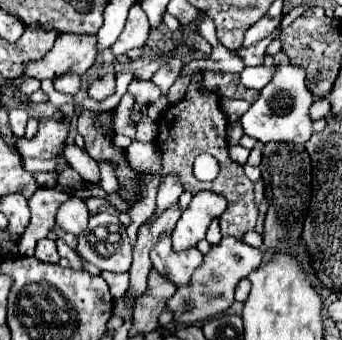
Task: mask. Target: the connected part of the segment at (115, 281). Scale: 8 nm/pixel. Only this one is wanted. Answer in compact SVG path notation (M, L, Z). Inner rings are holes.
M101 272L101 276L103 276L103 280L109 284L113 298L121 298L121 296L127 292L127 288L129 288L129 274L127 274L127 272L125 272L125 274Z

